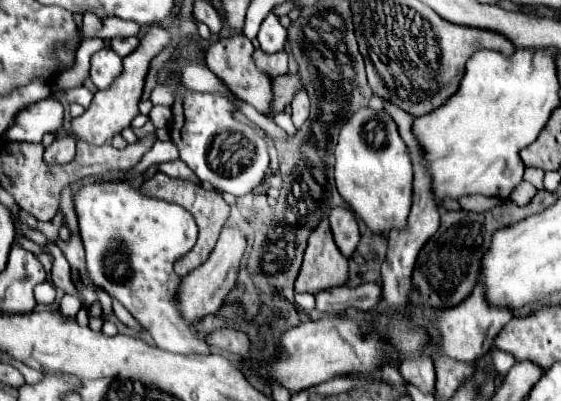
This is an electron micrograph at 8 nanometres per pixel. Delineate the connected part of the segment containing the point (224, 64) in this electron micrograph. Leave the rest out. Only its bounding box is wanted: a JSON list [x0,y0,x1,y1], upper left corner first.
[205,34,273,114]

